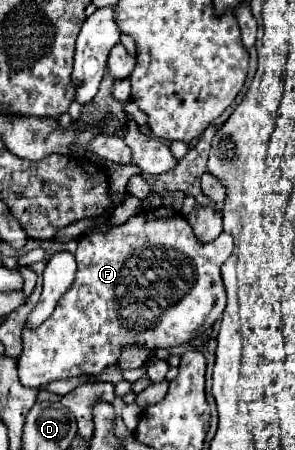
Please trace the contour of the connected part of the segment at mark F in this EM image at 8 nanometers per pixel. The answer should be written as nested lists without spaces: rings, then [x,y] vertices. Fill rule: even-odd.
[[[157,207],[157,209],[147,209],[137,213],[135,217],[131,217],[125,225],[119,227],[111,227],[109,231],[89,231],[85,235],[79,237],[79,247],[75,253],[75,261],[77,261],[77,273],[75,273],[75,281],[71,285],[71,289],[59,299],[53,315],[37,329],[37,331],[29,331],[27,327],[23,329],[23,353],[19,359],[19,379],[25,387],[39,387],[45,383],[51,383],[55,379],[69,379],[69,377],[79,377],[79,375],[99,375],[105,367],[115,365],[119,359],[119,353],[125,345],[131,343],[143,343],[149,349],[159,349],[159,347],[175,347],[175,345],[183,345],[187,343],[205,323],[205,319],[209,317],[209,313],[213,311],[213,307],[225,307],[225,287],[221,281],[221,265],[229,259],[229,255],[233,253],[233,239],[227,233],[221,233],[215,241],[211,243],[201,243],[195,235],[191,225],[173,209],[167,207]]]

